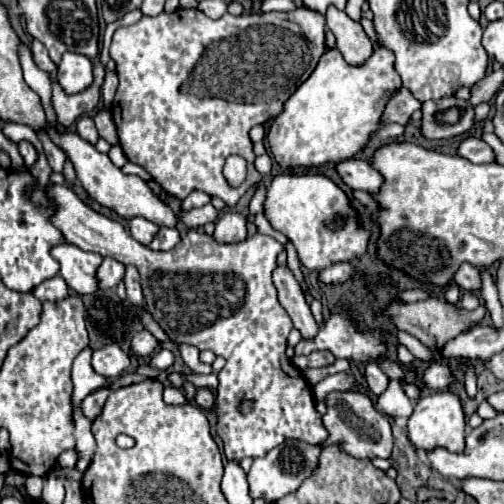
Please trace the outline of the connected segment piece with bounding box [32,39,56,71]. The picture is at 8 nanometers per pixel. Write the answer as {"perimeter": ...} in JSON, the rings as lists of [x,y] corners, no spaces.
{"perimeter":[[[38,39],[32,41],[32,55],[34,55],[36,65],[38,65],[42,71],[56,71],[56,65],[50,61],[46,47],[44,47]]]}

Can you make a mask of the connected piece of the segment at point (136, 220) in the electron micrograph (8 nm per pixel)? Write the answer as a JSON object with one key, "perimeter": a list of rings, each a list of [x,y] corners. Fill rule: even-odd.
{"perimeter":[[[132,217],[128,221],[128,227],[130,227],[130,235],[142,243],[142,245],[148,245],[152,241],[152,237],[158,233],[158,227],[156,223],[144,219],[144,217]]]}

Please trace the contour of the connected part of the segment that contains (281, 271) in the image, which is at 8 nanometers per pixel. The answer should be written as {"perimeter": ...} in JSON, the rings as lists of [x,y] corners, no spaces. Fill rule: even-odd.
{"perimeter":[[[276,265],[276,271],[272,271],[272,281],[278,293],[280,305],[294,321],[294,327],[302,333],[302,337],[314,337],[318,333],[318,325],[310,313],[308,303],[304,301],[302,289],[296,283],[292,271],[286,265]]]}

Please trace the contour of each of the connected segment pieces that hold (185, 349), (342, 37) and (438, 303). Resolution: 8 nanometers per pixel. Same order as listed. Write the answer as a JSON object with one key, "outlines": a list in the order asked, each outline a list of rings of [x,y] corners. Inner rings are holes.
{"outlines":[[[[182,343],[182,345],[178,345],[178,349],[180,349],[180,355],[182,355],[184,363],[186,363],[194,373],[198,373],[198,375],[210,374],[208,371],[212,371],[212,367],[210,367],[210,365],[202,365],[202,363],[198,361],[198,353],[200,353],[200,351],[198,351],[196,347]]],[[[328,7],[326,11],[326,27],[334,33],[338,49],[348,65],[366,63],[374,51],[372,41],[364,33],[362,25],[352,21],[344,11],[336,7]]],[[[430,297],[430,299],[424,299],[424,301],[416,301],[416,303],[394,301],[394,303],[390,303],[384,309],[384,315],[396,325],[396,329],[402,329],[402,331],[414,335],[422,345],[426,345],[430,349],[432,347],[440,349],[446,341],[454,339],[460,331],[466,331],[476,321],[480,321],[484,317],[484,313],[486,313],[486,305],[484,303],[480,303],[480,307],[474,309],[474,311],[460,311],[460,309],[452,311],[452,305],[448,305],[444,299],[436,299],[436,297]]]]}

